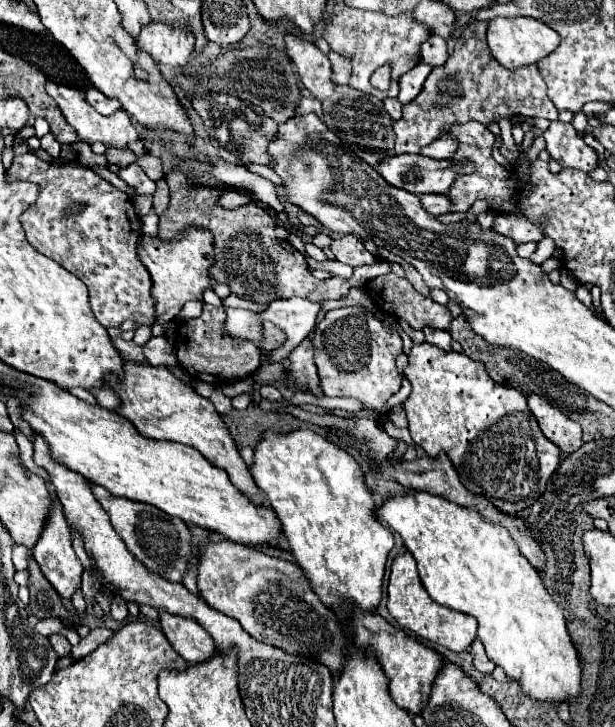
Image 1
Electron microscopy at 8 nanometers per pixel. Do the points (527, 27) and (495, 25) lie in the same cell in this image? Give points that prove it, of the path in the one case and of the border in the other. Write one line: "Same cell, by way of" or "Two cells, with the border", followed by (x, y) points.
Same cell, by way of (525, 26)

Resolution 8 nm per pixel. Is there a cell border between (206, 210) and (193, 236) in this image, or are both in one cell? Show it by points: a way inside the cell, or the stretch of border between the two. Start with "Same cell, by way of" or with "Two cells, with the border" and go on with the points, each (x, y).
Two cells, with the border (157, 236), (163, 240), (172, 240), (189, 226), (209, 229), (214, 238), (215, 251), (215, 264), (210, 269), (210, 273), (216, 283)

